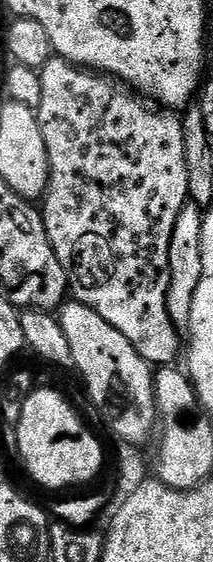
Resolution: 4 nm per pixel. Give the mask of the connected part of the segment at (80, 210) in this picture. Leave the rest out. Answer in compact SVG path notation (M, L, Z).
M53 55L52 59L47 60L38 71L42 82L42 102L34 111L42 130L42 142L46 142L46 154L48 155L48 190L42 197L42 215L46 234L50 238L50 246L58 262L62 262L62 270L66 270L69 285L76 287L77 284L80 287L75 296L79 303L90 306L90 310L106 318L106 322L110 322L110 326L114 326L118 334L123 334L130 342L130 346L134 346L134 350L138 350L140 357L148 364L153 366L175 365L179 356L181 359L182 344L180 348L181 333L168 313L170 238L174 234L174 222L178 222L178 214L182 206L189 203L188 183L186 182L186 149L182 147L181 117L175 111L157 104L154 100L147 99L140 94L133 94L127 87L118 86L113 77L81 68L79 64L72 64L58 55Z

